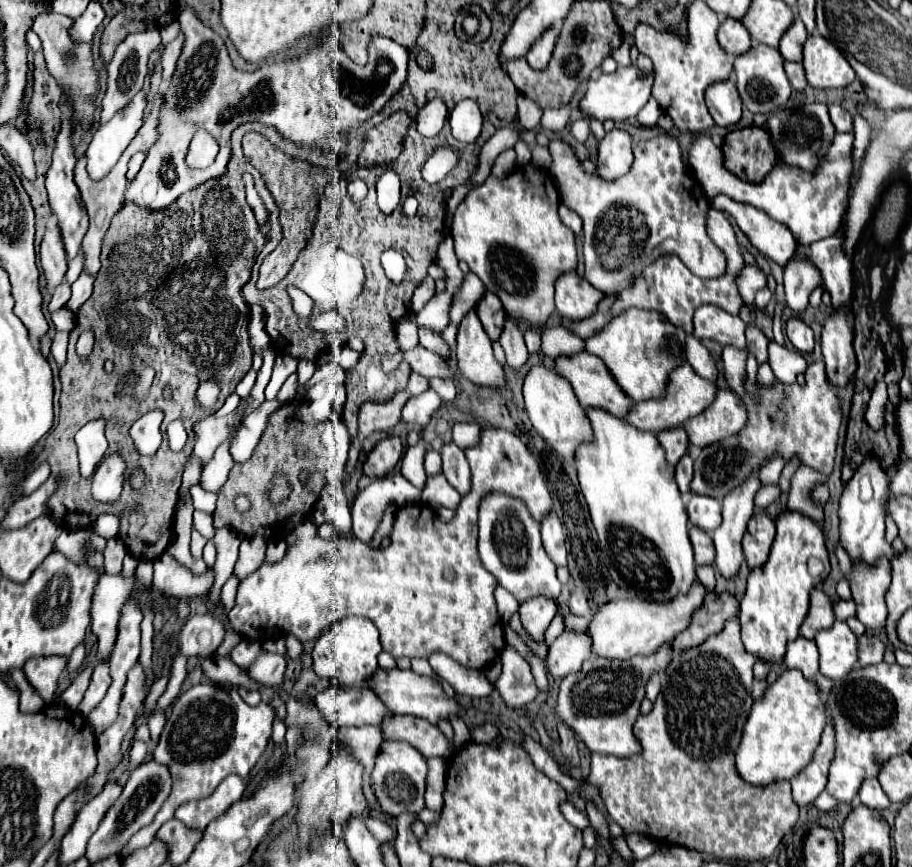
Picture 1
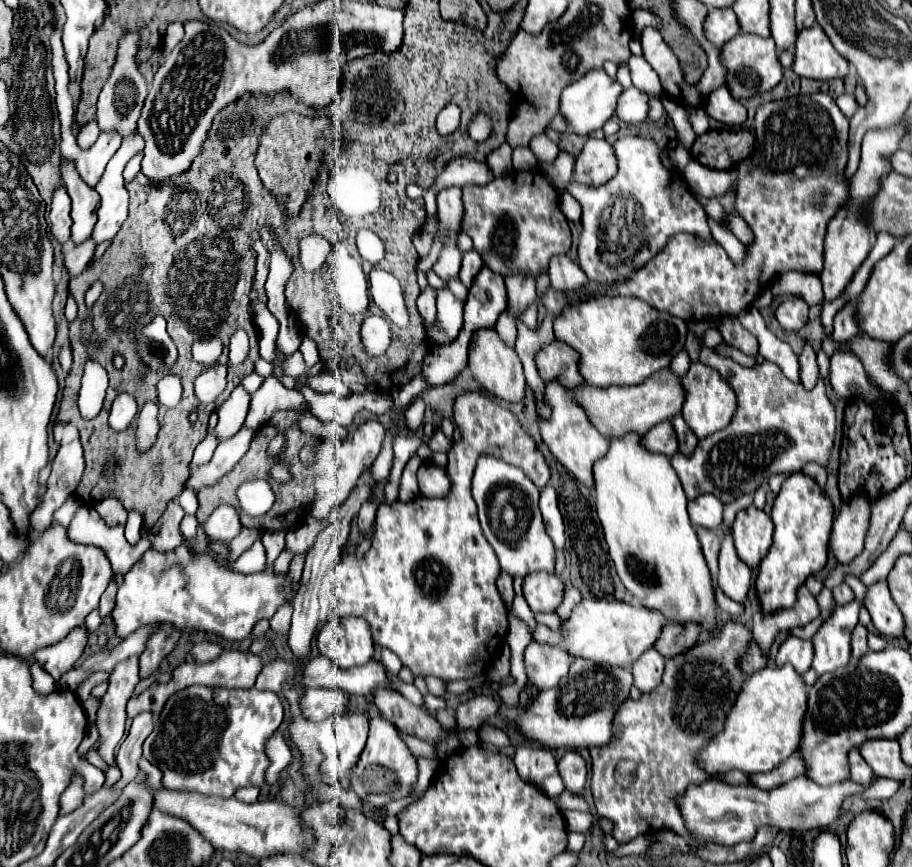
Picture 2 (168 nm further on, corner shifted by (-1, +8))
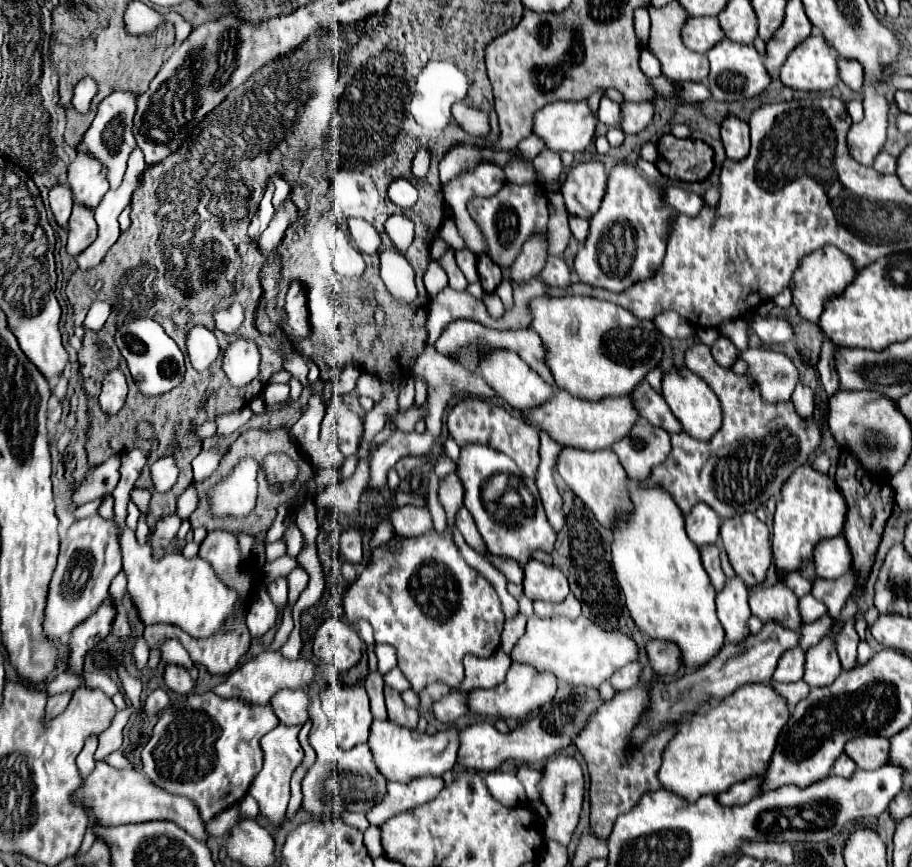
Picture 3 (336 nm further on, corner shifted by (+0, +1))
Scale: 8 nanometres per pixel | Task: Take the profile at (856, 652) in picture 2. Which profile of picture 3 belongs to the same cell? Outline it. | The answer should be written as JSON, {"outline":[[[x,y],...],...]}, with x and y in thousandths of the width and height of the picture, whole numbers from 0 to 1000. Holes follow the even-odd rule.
{"outline":[[[928,715],[921,724],[921,729],[914,736],[914,745],[919,752],[919,759],[923,764],[923,773],[932,773],[939,768],[939,747],[941,747],[941,731],[936,727],[936,717]]]}

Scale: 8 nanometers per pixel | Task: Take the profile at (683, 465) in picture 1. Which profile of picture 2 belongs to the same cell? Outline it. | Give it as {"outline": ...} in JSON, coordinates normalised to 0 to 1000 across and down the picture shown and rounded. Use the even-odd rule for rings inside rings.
{"outline":[[[745,479],[745,481],[738,481],[736,486],[738,486],[740,497],[742,497],[742,504],[745,504],[745,520],[747,520],[749,525],[758,525],[758,522],[762,520],[766,506],[762,506],[762,502],[758,499],[758,495],[753,495],[753,488],[749,486],[747,479]]]}

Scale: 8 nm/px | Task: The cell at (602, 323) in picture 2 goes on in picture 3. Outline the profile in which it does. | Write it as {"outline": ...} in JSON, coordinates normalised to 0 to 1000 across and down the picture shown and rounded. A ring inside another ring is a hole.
{"outline":[[[590,341],[581,346],[579,358],[581,358],[581,378],[592,388],[599,401],[599,422],[603,424],[610,445],[638,461],[656,464],[664,457],[691,454],[695,445],[706,438],[708,429],[717,427],[726,413],[726,392],[730,390],[721,385],[717,371],[702,369],[671,348],[654,346],[647,341],[616,341],[616,344]]]}

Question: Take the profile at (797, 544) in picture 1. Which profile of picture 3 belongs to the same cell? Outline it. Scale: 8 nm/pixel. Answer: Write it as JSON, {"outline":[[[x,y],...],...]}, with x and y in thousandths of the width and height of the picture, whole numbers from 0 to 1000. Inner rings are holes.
{"outline":[[[882,535],[862,554],[857,561],[857,574],[851,584],[849,609],[846,609],[846,634],[853,660],[877,657],[879,653],[890,648],[893,630],[904,621],[914,621],[925,614],[928,600],[928,577],[914,554],[906,547],[899,547],[888,535]]]}

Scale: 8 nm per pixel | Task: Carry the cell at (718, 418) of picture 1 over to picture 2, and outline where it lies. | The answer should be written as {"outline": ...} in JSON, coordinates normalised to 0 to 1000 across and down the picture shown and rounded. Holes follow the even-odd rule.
{"outline":[[[758,419],[753,433],[749,433],[747,439],[753,451],[747,479],[764,506],[771,506],[802,488],[802,481],[806,479],[806,472],[808,472],[806,451],[802,449],[802,444],[797,444],[797,439],[793,439],[793,435],[788,435],[788,430],[784,426],[775,423],[771,419]]]}

